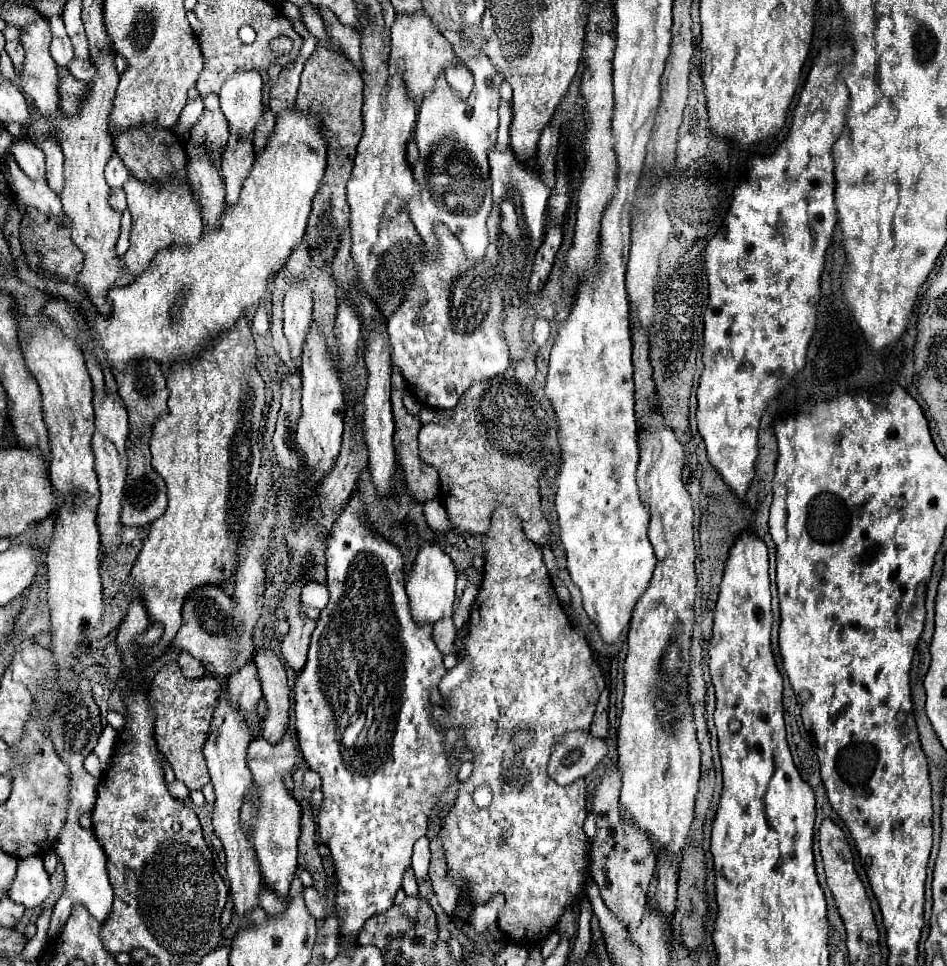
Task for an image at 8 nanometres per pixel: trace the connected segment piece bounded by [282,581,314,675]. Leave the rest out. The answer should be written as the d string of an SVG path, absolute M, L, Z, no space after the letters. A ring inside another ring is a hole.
M302 581L292 585L284 597L284 609L286 609L286 619L290 623L290 631L282 641L282 655L286 665L298 675L308 657L308 645L310 645L310 635L314 631L314 621L304 617L298 607L300 607L300 589L304 587Z

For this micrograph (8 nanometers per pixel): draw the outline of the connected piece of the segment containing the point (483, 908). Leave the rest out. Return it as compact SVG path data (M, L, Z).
M496 895L490 903L486 903L486 905L476 905L476 909L474 909L474 913L472 913L472 917L470 917L470 925L478 931L478 933L482 933L482 935L490 935L490 927L492 925L496 925L496 917L498 917L498 909L502 907L502 903L504 903L504 897L500 897L500 895Z

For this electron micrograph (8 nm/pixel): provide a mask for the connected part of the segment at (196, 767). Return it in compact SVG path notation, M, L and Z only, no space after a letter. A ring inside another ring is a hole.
M178 663L164 665L152 685L150 685L150 705L154 711L154 739L158 751L170 761L174 775L182 781L188 791L198 791L206 783L210 783L204 743L210 733L210 725L214 719L214 711L218 707L218 699L222 695L222 683L216 677L202 677L196 681L186 681Z

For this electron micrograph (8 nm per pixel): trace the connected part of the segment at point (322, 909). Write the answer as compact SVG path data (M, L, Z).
M308 887L308 889L304 889L304 901L306 901L308 911L310 911L318 921L326 919L326 909L328 909L328 897L326 897L326 895L322 895L322 893L318 893L316 889Z

